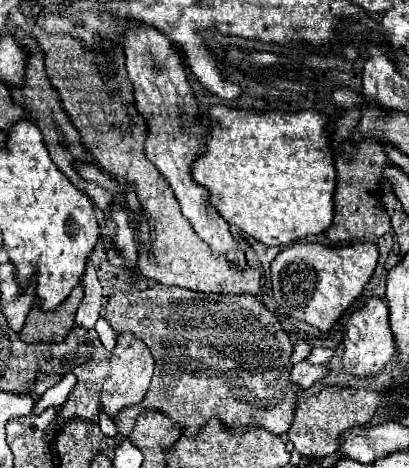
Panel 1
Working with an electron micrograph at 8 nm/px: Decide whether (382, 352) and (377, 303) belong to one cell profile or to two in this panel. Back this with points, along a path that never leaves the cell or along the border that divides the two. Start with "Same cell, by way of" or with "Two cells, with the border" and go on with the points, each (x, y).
Same cell, by way of (372, 326), (379, 308)

